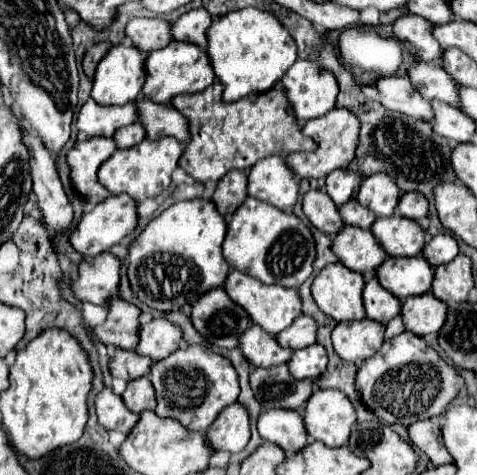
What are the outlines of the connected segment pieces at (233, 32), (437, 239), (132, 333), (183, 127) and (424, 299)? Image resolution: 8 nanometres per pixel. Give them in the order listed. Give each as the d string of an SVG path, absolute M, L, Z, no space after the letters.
M244 8L216 18L206 30L206 38L206 54L216 78L224 86L222 102L236 102L248 94L268 92L296 62L294 38L270 12L258 8Z
M438 234L434 238L430 238L428 244L424 244L422 252L420 252L432 266L438 264L448 264L450 260L456 258L458 254L458 244L454 240L454 236L450 234Z
M114 296L108 300L106 320L94 328L94 334L106 346L112 344L122 350L134 350L138 344L138 328L140 328L138 316L140 310L134 304Z
M136 100L138 122L146 130L148 140L160 140L164 136L172 136L180 142L190 138L186 118L170 104L156 104L152 100Z
M422 294L422 296L410 296L402 300L400 316L408 332L416 336L426 336L442 328L446 312L448 312L446 304L434 300L434 296L430 294Z

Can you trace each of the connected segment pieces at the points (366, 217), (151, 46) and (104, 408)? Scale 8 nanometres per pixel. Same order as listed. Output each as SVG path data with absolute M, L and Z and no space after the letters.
M350 200L348 204L342 204L338 208L338 212L340 212L344 224L358 226L358 228L364 228L364 230L368 230L370 224L374 224L374 220L376 220L374 212L370 212L368 208L362 208L358 204L358 200Z
M134 18L126 26L126 36L142 52L160 50L172 42L170 26L160 18Z
M104 388L96 396L96 414L98 422L106 430L118 430L118 432L130 432L130 428L138 422L138 414L128 412L128 408L122 404L122 398L114 394L110 388Z

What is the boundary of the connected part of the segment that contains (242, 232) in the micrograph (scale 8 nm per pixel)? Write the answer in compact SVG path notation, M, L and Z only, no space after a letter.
M250 196L228 222L222 254L230 268L246 272L264 284L280 284L286 288L300 288L312 274L312 262L316 258L314 238L298 216Z

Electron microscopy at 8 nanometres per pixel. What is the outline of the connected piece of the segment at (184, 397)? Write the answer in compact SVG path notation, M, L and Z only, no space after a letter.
M180 346L166 360L154 362L150 366L150 382L156 390L156 416L174 418L192 432L204 432L240 394L238 374L230 360L206 346Z

